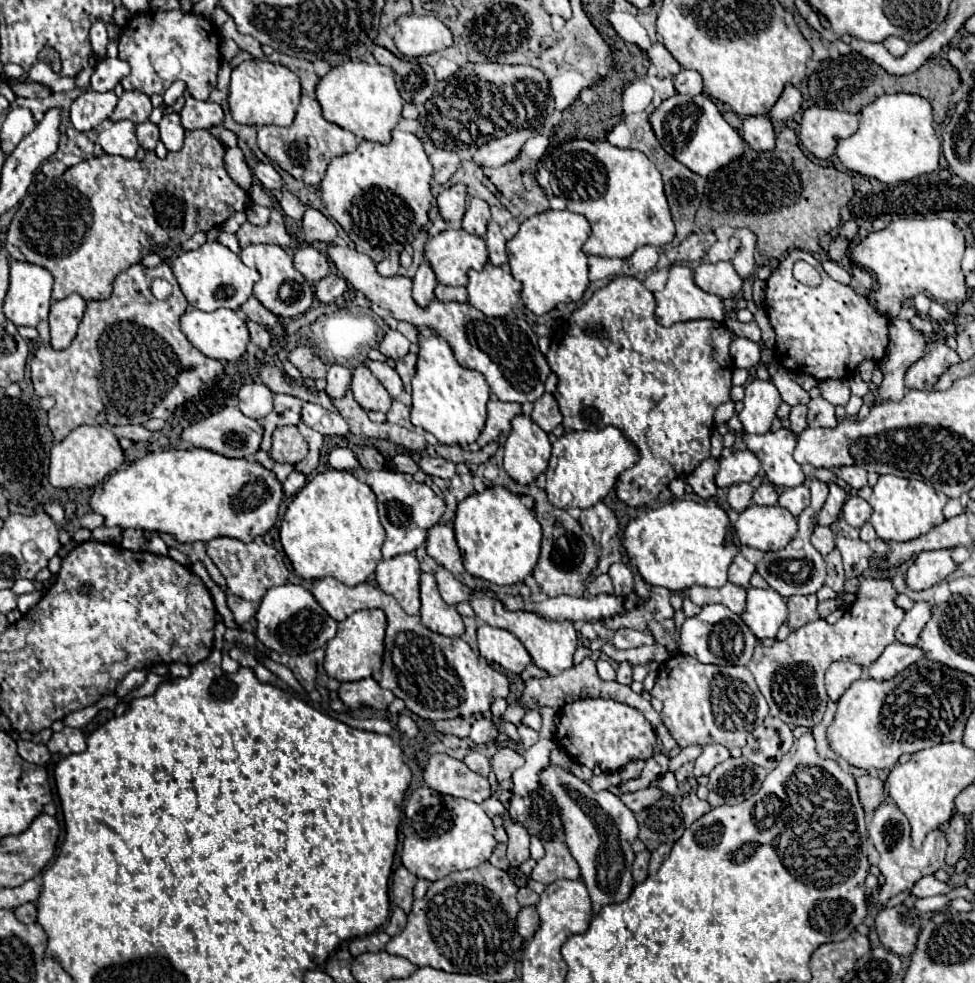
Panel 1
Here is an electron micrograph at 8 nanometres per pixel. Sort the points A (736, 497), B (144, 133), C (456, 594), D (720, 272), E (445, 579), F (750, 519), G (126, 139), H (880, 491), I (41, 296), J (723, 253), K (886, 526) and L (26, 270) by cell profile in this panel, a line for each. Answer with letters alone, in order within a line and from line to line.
A
B
C E
D
F
G
H K
I L
J

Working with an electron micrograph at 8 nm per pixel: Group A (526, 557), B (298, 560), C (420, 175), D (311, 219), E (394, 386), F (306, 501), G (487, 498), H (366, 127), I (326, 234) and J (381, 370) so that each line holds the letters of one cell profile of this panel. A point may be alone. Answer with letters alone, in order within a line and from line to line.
A G
B F
C
D I
E J
H

